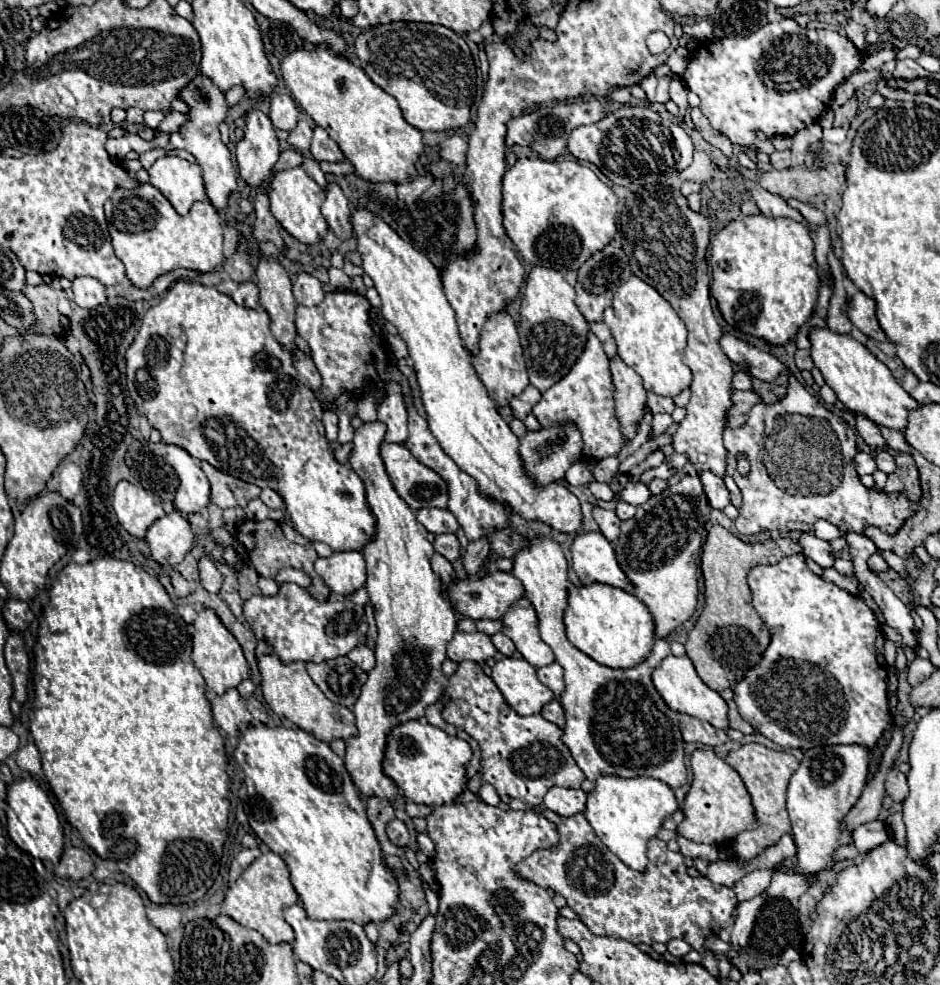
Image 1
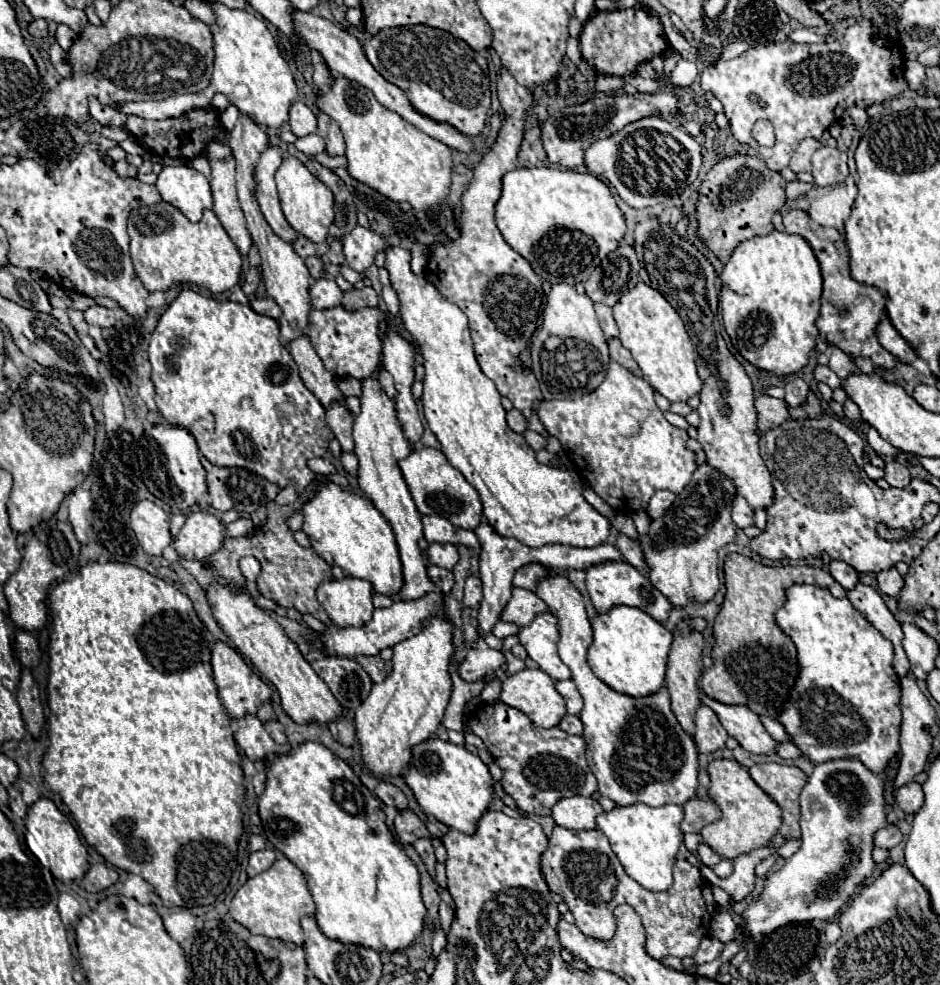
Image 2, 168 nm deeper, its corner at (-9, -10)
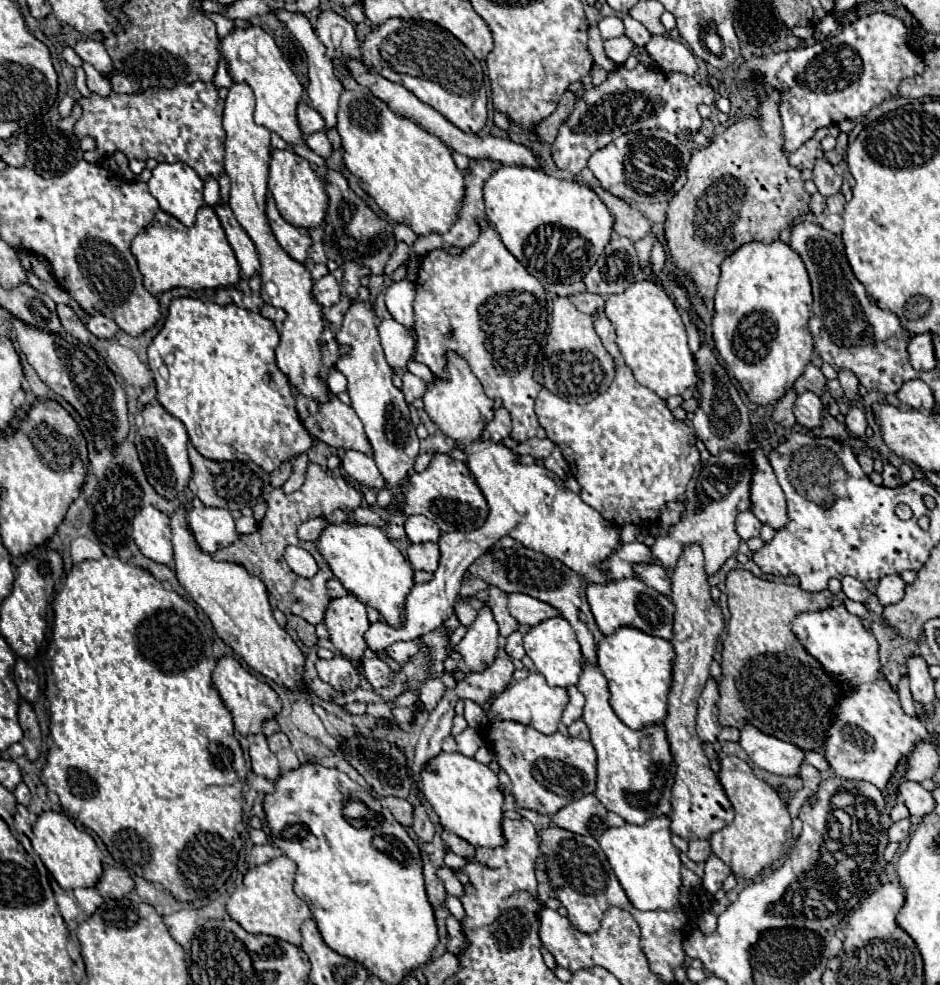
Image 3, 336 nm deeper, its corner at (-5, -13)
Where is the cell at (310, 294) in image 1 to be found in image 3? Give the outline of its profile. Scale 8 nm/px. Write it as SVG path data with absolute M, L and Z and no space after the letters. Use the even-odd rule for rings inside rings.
M326 274L324 278L320 278L320 280L314 282L312 294L314 294L314 300L316 300L322 308L330 308L330 306L334 306L334 304L340 300L340 286L338 286L338 282L334 280L332 274Z

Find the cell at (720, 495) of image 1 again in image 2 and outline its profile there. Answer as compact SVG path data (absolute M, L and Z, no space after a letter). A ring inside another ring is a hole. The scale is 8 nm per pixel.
M736 497L734 499L734 507L732 507L732 519L740 529L746 529L750 525L754 525L754 511L750 509L750 505L746 503L744 497Z

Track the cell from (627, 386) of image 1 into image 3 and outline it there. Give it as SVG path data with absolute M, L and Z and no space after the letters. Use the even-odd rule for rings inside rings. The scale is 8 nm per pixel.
M598 312L598 314L594 316L594 328L596 328L596 332L598 332L604 348L610 352L610 356L612 356L614 360L620 360L622 354L620 354L620 348L616 346L616 342L614 342L614 340L616 340L616 332L614 332L614 326L610 324L610 320L606 318L604 312Z

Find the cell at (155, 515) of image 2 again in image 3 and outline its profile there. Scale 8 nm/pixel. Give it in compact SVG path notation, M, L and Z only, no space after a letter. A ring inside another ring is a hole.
M144 506L132 522L134 540L140 552L158 562L170 564L172 562L172 530L170 530L170 516L160 512L154 506Z

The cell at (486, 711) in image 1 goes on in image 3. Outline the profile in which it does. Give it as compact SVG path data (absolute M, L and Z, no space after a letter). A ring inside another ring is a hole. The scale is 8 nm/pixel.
M496 720L490 722L484 728L484 740L496 754L496 762L500 768L510 776L512 780L512 796L520 808L536 810L538 814L554 814L558 812L564 804L570 804L572 800L580 800L582 796L588 796L596 788L596 752L590 742L580 740L580 738L570 738L562 732L554 734L542 734L532 726L512 722L512 720Z

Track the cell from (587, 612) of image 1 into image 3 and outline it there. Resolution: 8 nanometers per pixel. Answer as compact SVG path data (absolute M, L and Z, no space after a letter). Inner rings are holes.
M620 626L614 634L598 642L596 654L598 666L608 680L610 706L616 716L630 728L660 724L666 716L666 700L672 682L672 644L634 626Z

